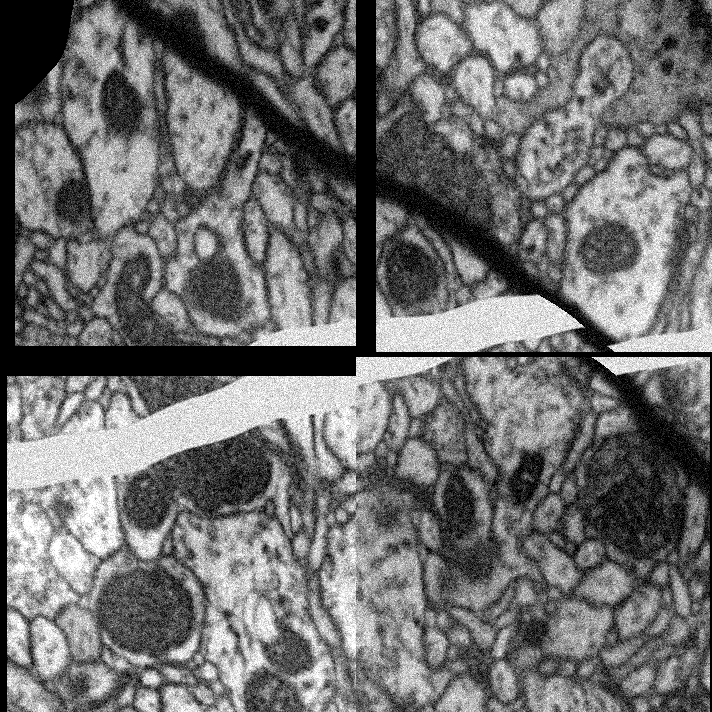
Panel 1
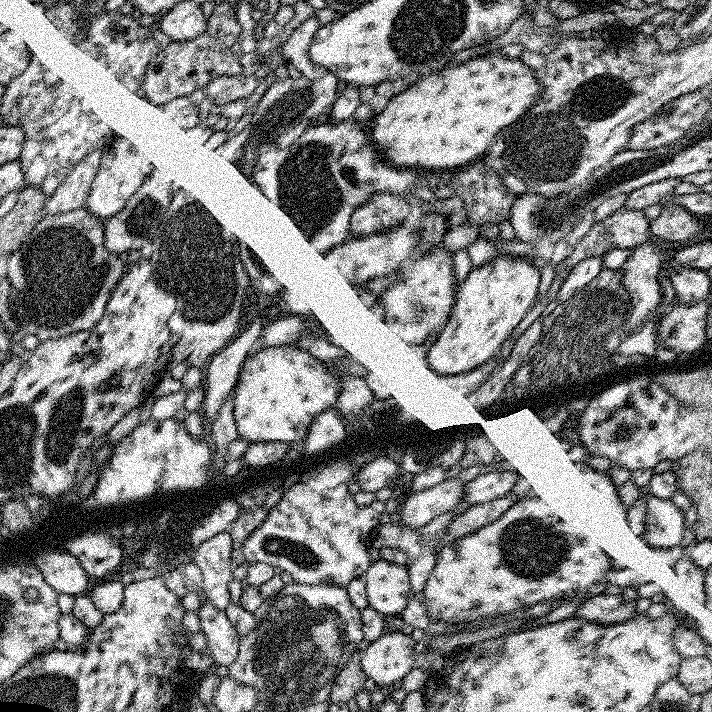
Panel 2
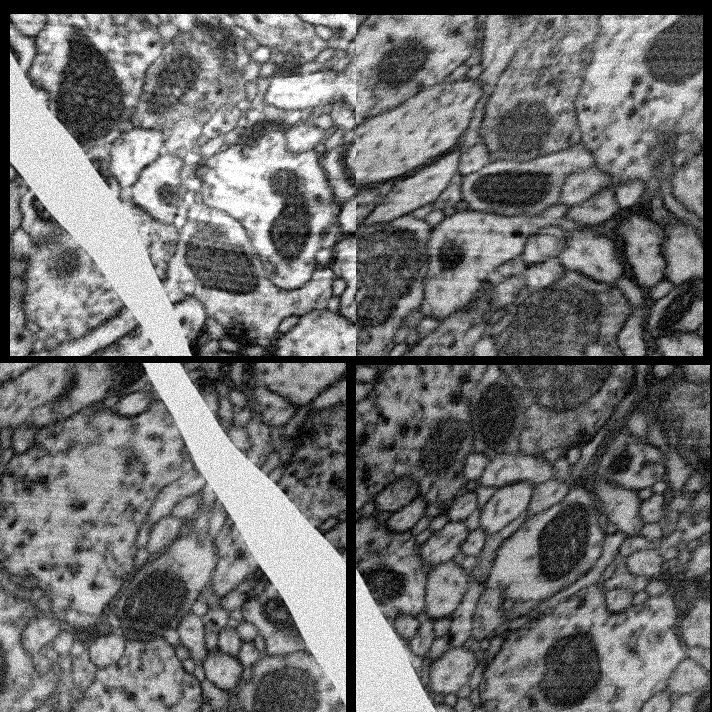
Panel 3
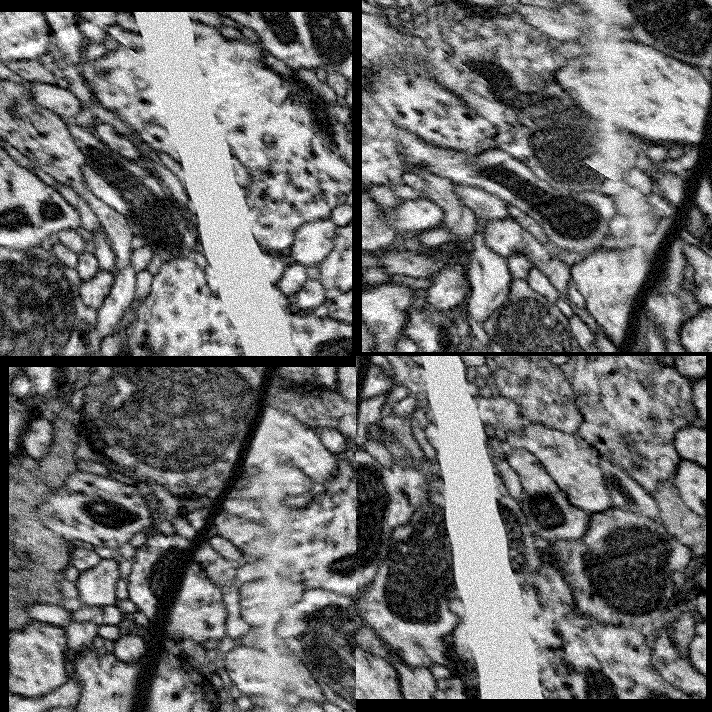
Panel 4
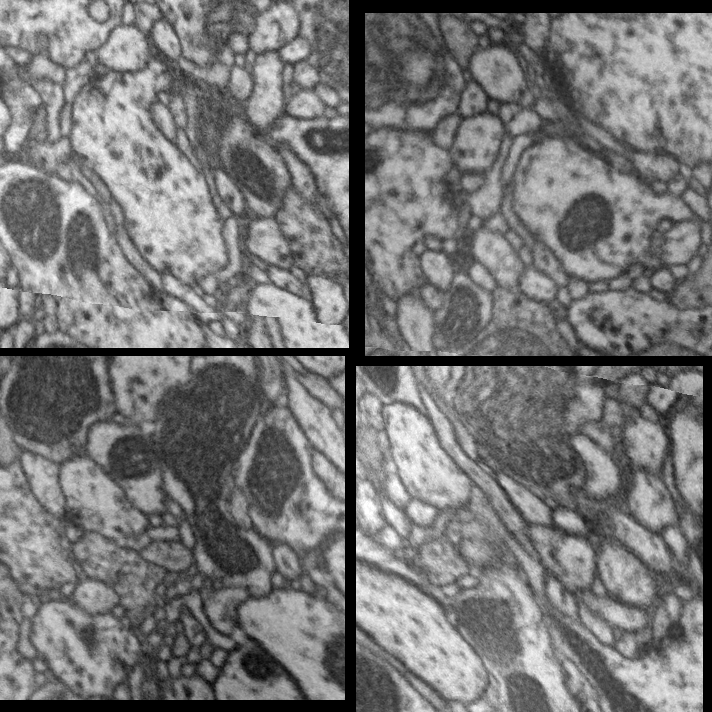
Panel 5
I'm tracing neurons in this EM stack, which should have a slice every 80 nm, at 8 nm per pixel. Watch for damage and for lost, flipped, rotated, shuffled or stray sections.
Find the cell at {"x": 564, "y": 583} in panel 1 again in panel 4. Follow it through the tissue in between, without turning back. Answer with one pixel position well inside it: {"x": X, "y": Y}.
{"x": 28, "y": 127}

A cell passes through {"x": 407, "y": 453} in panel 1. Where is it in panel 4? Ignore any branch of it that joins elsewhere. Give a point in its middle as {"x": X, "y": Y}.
{"x": 60, "y": 101}

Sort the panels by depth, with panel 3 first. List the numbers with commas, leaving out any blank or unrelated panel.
3, 4, 2, 5, 1

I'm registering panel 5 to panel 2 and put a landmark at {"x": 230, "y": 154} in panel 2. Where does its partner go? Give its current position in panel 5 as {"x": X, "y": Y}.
{"x": 185, "y": 488}

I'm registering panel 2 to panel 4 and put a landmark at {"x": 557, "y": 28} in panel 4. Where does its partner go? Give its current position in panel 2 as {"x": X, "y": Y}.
{"x": 532, "y": 38}

